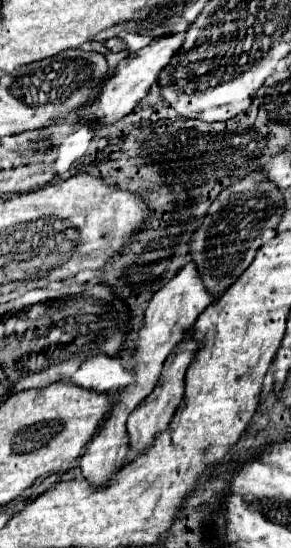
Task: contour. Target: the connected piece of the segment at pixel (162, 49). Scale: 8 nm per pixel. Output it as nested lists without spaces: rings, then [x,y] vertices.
[[[185,31],[181,33],[173,33],[173,35],[161,35],[157,39],[153,39],[149,45],[141,47],[139,51],[129,53],[115,69],[115,73],[107,79],[107,83],[103,85],[103,89],[99,91],[97,99],[93,101],[91,107],[87,107],[81,113],[81,119],[99,119],[105,123],[115,123],[117,119],[121,119],[123,115],[131,113],[133,107],[147,95],[147,91],[151,89],[151,85],[157,83],[157,75],[161,73],[161,69],[165,65],[169,65],[171,57],[177,53],[177,49],[181,47],[181,41],[185,39]]]

